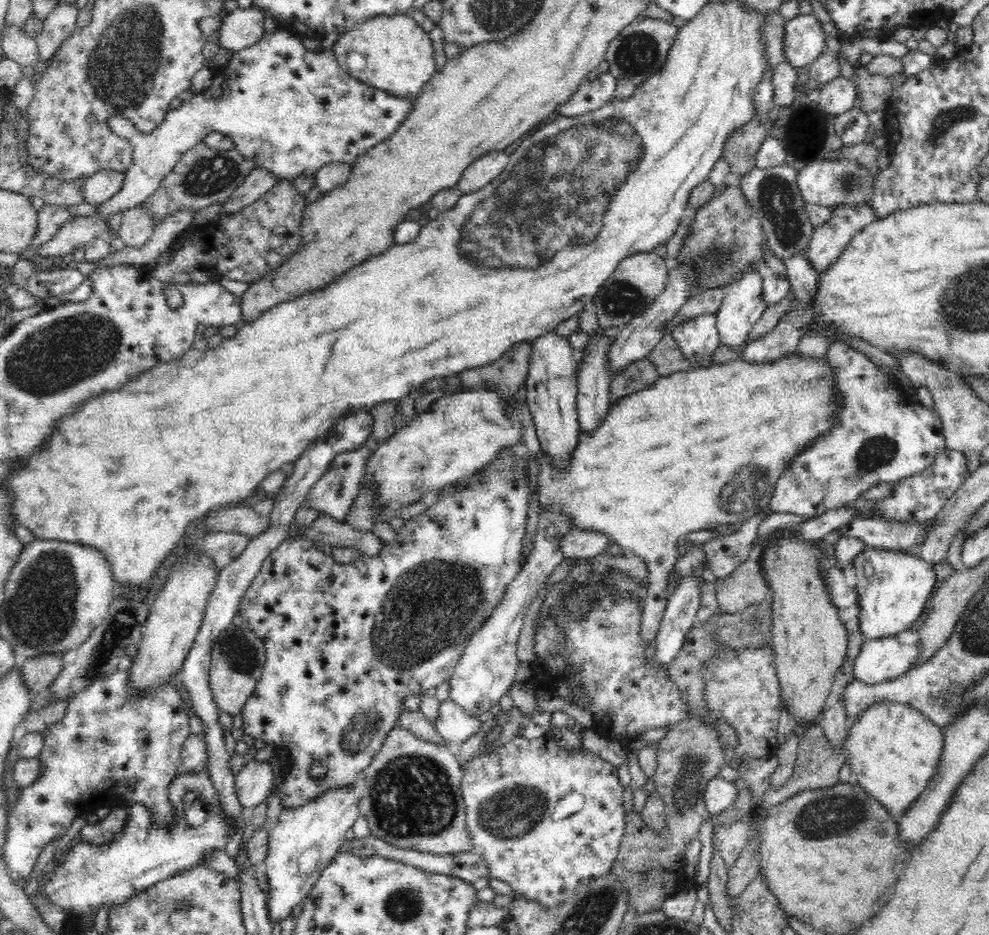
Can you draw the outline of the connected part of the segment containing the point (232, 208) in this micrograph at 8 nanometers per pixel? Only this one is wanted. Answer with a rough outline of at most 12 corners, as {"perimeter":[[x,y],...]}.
{"perimeter":[[256,166],[225,200],[221,213],[234,214],[260,200],[278,177]]}

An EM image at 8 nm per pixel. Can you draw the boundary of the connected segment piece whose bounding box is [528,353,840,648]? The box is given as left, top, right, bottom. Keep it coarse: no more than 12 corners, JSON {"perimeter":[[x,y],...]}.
{"perimeter":[[826,358],[661,376],[610,404],[544,509],[646,562],[740,525],[835,426]]}

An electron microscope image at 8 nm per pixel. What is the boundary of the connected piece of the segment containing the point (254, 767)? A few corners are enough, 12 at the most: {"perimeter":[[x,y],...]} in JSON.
{"perimeter":[[252,758],[235,775],[238,799],[255,808],[271,795],[274,771]]}

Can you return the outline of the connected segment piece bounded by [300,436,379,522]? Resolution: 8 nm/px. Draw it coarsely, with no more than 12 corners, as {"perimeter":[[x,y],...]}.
{"perimeter":[[379,442],[336,454],[300,507],[344,522]]}

